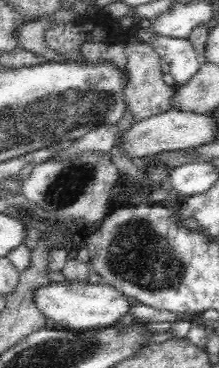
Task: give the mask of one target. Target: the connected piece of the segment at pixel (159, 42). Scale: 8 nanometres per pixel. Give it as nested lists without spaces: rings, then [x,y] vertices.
[[[153,32],[144,36],[147,37],[147,43],[159,54],[162,61],[170,65],[170,73],[174,77],[176,85],[187,82],[200,66],[195,48],[188,39],[155,38]]]

